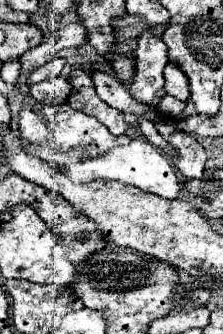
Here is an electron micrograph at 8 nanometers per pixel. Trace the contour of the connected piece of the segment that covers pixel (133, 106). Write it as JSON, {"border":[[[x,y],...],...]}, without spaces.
{"border":[[[96,71],[96,73],[92,75],[92,81],[94,81],[94,87],[96,87],[98,97],[100,97],[104,103],[108,103],[110,107],[114,107],[114,109],[118,109],[118,111],[122,111],[122,113],[132,113],[132,115],[136,115],[136,117],[148,115],[152,121],[156,119],[156,113],[150,111],[148,105],[138,103],[138,101],[130,95],[128,87],[126,87],[124,83],[120,83],[116,77],[112,77],[112,75],[108,75],[108,73],[102,73],[102,71]]]}

